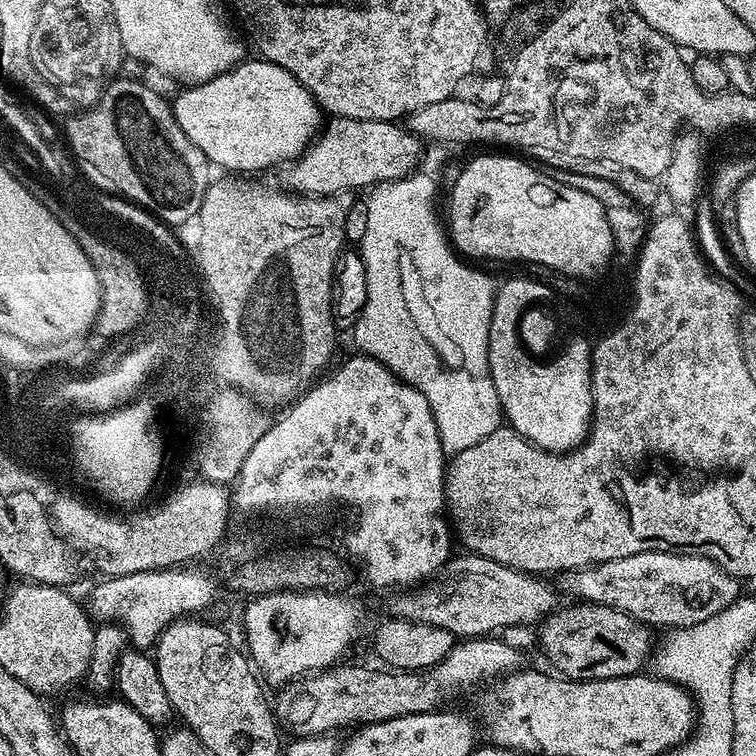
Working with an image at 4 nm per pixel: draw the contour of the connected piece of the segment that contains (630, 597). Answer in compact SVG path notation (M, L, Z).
M643 552L630 554L630 558L614 558L592 568L559 573L554 584L561 593L576 596L572 598L610 606L622 614L630 614L639 624L659 630L698 626L698 622L714 618L714 614L726 610L742 596L741 581L722 570L722 566L705 556L687 556L681 552Z

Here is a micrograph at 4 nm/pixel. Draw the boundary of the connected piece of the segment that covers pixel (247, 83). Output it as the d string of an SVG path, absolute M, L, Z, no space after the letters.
M251 58L245 59L243 62L237 64L226 73L215 77L213 80L206 81L204 84L195 84L192 87L185 87L182 92L178 93L176 100L171 101L172 113L174 118L178 122L178 126L182 126L182 130L186 134L186 138L190 138L194 142L194 146L198 146L202 150L202 154L206 154L206 158L213 165L216 164L220 168L229 168L229 173L232 174L252 174L248 172L260 172L263 168L272 168L275 164L283 165L285 162L291 162L296 157L303 154L305 148L316 139L321 127L322 109L319 104L316 103L316 99L311 96L306 90L306 86L302 86L302 82L298 82L298 78L294 78L294 74L290 74L290 70L282 70L282 66L272 64L270 61L263 58Z

